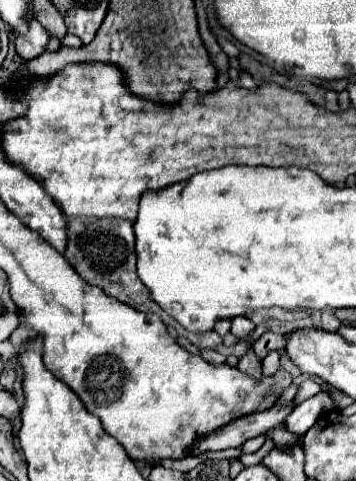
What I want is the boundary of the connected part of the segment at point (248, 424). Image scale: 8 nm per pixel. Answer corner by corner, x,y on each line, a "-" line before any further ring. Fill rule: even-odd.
295,402
291,404
275,404
269,410
247,414
239,420
233,420
231,424
225,424
223,428
215,430
211,436
205,436
203,440
197,440
191,446
191,454
201,454
205,450
225,450
225,448
237,448
243,446
249,438
267,434
275,426
283,424
287,414
291,414
291,408
295,408

